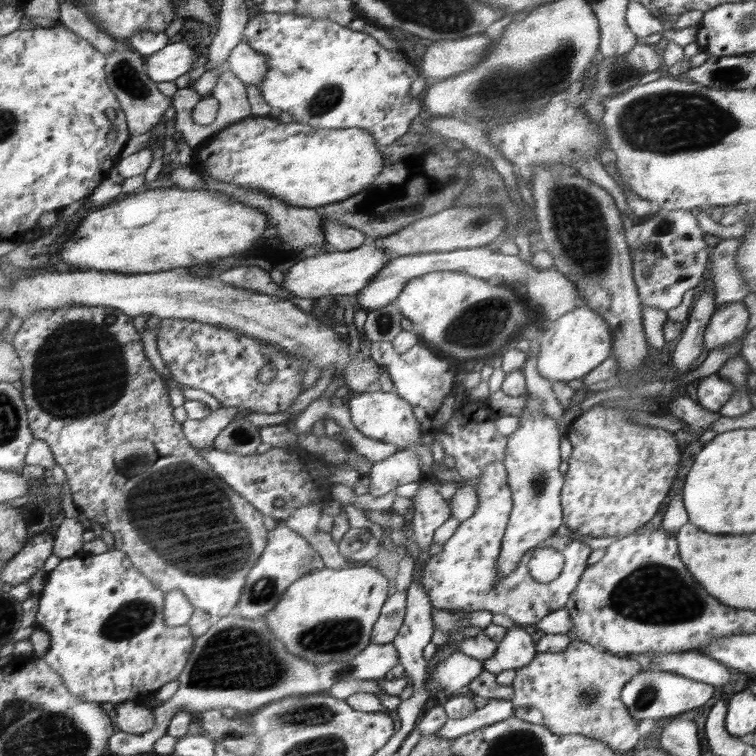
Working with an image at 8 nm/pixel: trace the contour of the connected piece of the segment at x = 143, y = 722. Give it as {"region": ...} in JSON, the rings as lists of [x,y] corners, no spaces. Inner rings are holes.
{"region":[[[123,702],[115,704],[114,708],[120,731],[142,734],[155,728],[155,716],[152,716],[152,708],[142,708],[142,703]]]}

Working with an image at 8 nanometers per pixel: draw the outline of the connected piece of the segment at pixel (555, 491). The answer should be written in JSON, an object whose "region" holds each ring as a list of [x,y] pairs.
{"region":[[[544,412],[521,416],[520,426],[509,436],[507,456],[503,460],[513,507],[498,558],[499,580],[515,572],[525,554],[554,536],[562,526],[562,480],[566,480],[566,476],[558,472],[560,462],[560,436],[556,422]]]}

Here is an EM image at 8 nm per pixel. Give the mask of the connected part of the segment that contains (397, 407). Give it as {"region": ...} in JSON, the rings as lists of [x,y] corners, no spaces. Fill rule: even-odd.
{"region":[[[374,388],[367,392],[356,394],[348,403],[348,408],[350,408],[352,415],[352,424],[358,429],[358,432],[368,438],[375,438],[388,444],[398,445],[401,450],[413,450],[417,457],[420,457],[424,476],[431,476],[432,454],[421,442],[420,423],[415,416],[415,408],[407,399],[400,398],[400,395],[395,390],[384,392]]]}

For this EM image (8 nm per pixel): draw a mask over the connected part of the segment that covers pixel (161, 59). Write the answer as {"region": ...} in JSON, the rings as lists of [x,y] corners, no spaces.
{"region":[[[174,42],[148,57],[148,76],[154,82],[170,82],[192,68],[194,50],[188,44]]]}

